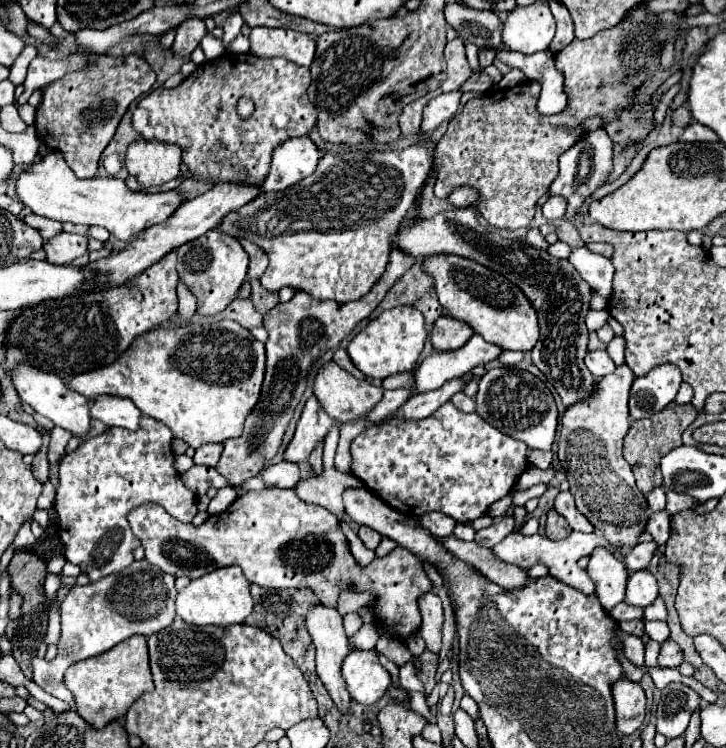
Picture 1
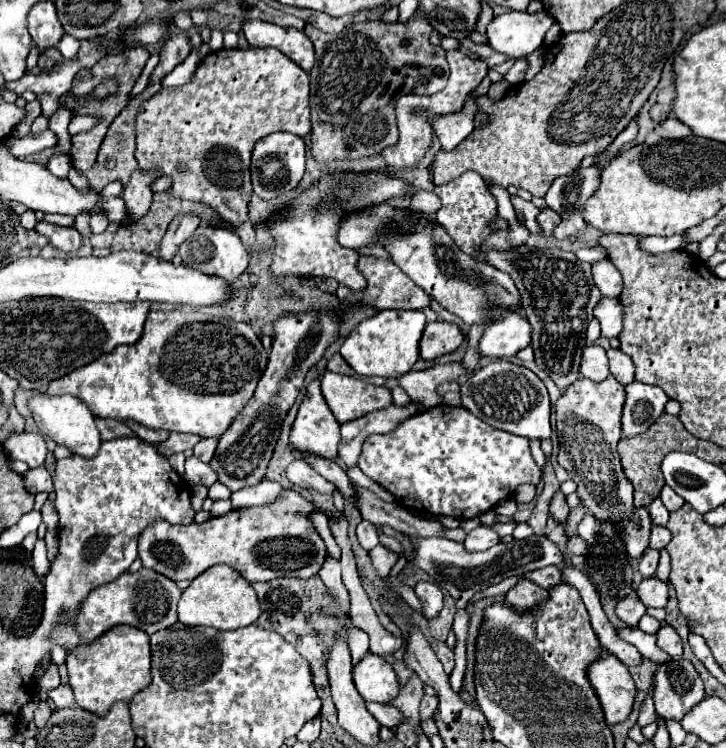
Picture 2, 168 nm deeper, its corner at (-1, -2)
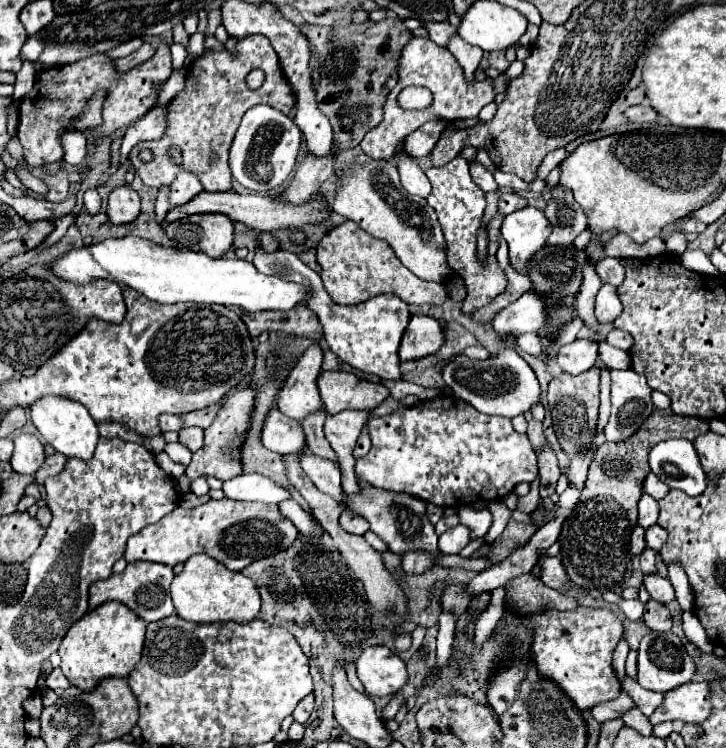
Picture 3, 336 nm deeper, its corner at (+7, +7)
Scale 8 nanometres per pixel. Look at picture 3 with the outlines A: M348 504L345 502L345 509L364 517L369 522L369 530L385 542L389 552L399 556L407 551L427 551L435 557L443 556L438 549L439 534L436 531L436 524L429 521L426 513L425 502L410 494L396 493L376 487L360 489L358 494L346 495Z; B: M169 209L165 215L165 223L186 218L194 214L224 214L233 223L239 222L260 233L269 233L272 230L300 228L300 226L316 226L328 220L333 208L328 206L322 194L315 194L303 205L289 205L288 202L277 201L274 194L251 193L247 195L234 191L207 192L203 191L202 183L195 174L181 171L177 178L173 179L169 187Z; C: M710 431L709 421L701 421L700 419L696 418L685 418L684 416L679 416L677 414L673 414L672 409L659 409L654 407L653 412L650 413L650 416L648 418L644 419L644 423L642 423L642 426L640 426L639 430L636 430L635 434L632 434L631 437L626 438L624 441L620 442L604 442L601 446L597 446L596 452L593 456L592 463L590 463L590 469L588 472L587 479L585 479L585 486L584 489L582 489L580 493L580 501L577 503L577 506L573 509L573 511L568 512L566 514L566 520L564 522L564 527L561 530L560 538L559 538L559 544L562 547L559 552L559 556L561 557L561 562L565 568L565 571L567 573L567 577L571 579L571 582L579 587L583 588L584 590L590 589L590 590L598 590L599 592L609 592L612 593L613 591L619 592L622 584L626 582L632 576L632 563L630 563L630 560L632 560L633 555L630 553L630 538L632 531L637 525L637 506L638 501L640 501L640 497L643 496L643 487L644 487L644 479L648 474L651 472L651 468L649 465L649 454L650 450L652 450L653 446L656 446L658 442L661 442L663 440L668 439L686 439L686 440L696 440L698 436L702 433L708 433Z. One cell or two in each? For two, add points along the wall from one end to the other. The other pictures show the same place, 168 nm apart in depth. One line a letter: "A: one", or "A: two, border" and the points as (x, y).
A: one
B: two, border (202, 192), (181, 205), (169, 208)
C: one

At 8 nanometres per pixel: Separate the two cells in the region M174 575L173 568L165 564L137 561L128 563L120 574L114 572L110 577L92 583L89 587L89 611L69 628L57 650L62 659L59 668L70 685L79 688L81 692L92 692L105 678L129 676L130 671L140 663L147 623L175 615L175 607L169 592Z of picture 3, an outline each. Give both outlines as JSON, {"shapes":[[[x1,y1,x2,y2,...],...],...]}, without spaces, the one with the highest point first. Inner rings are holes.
{"shapes":[[[130,562,120,574,114,572,106,579,96,580,89,587,88,609,94,610,105,602,117,601,128,606,132,612,147,623,163,620,175,615,169,588,174,578,173,568,158,562]],[[117,601,105,602,102,606,86,612,66,632,66,636,64,636,57,650,62,659,59,668,61,668,66,679,69,680,69,684,79,688,81,692,92,692,98,686,98,683,105,678,127,678,130,671,134,670,140,663,146,628,147,622,137,616,135,612,132,612,128,606,124,606,124,604]]]}

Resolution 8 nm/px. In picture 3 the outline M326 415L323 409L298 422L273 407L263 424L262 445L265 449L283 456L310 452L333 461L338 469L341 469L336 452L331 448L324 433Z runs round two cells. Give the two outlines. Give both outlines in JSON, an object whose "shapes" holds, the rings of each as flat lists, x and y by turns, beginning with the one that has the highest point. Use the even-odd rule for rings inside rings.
{"shapes":[[[277,407,269,411,261,432,262,445,278,455,309,452,301,422,284,416]],[[323,409,322,411,309,415,308,418,305,418,301,422,302,429,304,429,305,433,305,441,311,454,316,454,320,458,331,460,336,463,338,469,341,469,336,452,331,448,324,433,326,415,327,413]]]}

